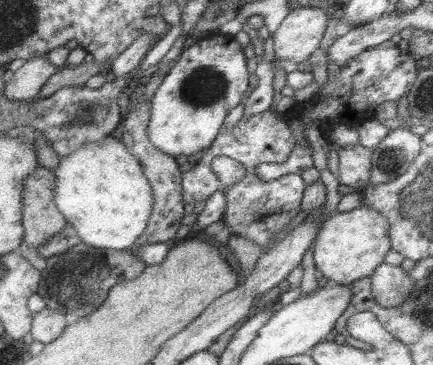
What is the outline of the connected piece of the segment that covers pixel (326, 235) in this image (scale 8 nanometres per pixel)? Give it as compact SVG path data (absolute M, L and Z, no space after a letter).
M359 205L346 212L332 211L313 239L313 260L316 272L328 282L350 284L356 279L369 278L391 249L385 217L368 206Z

